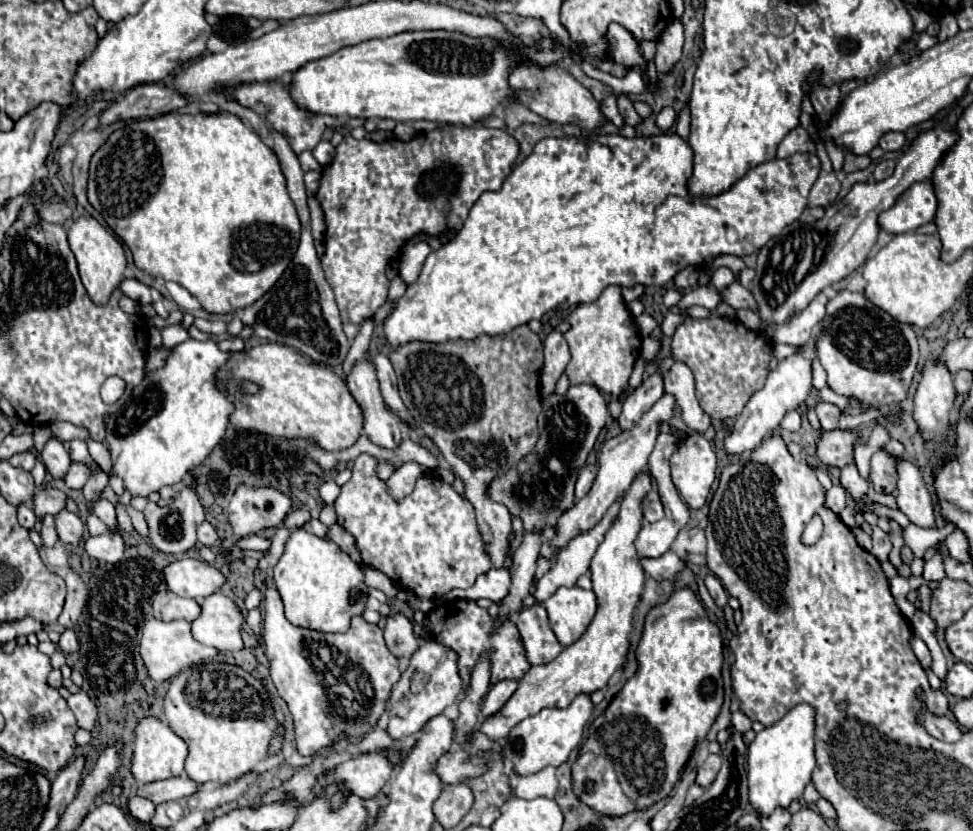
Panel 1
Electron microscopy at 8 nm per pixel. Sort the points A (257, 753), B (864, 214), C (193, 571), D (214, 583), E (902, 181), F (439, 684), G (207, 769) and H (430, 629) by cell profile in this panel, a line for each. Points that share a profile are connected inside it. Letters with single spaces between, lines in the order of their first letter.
A G
B E
C D
F
H

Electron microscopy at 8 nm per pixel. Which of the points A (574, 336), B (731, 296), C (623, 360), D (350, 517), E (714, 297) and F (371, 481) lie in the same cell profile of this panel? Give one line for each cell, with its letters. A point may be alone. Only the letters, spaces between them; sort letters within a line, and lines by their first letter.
A C
B
D F
E

